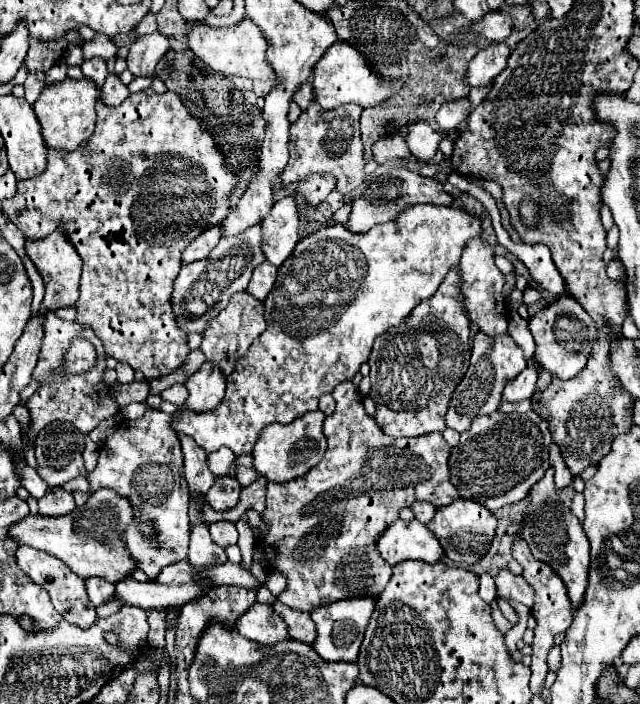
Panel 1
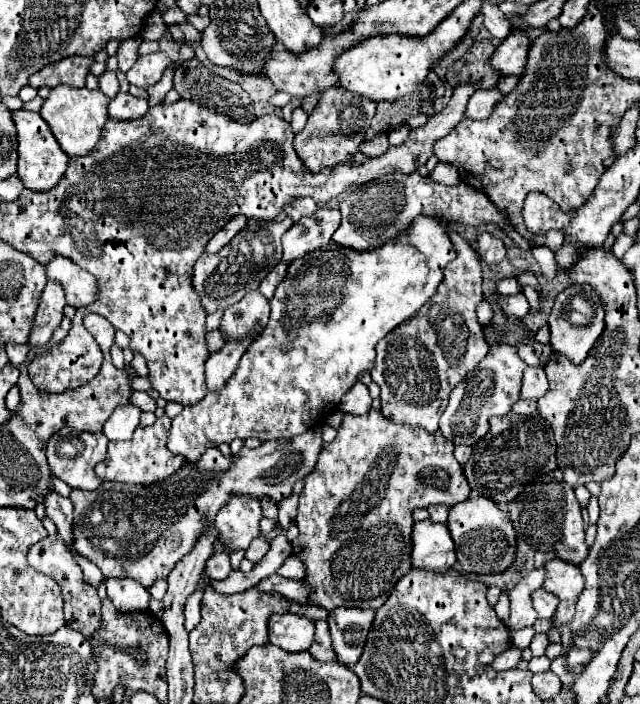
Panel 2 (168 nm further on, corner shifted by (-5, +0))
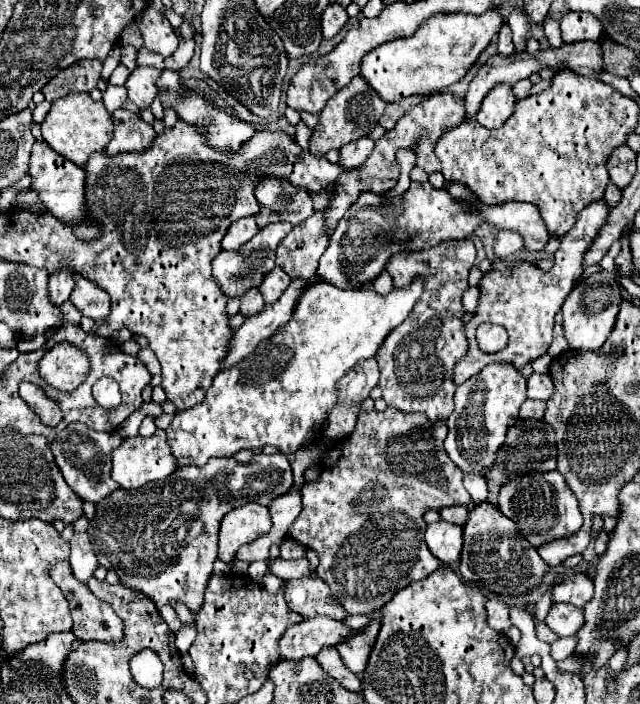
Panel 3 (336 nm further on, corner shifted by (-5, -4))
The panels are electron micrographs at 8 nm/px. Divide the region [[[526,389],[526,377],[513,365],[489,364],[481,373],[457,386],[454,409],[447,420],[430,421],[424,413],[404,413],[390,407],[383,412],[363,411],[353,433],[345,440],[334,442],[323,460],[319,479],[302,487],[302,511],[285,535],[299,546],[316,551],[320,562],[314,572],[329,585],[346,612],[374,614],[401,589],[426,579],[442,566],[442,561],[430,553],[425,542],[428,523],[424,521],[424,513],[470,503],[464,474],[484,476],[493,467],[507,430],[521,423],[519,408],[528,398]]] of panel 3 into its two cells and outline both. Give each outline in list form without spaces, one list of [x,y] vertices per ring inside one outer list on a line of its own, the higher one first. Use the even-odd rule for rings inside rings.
[[[489,364],[481,373],[457,386],[454,409],[446,420],[448,427],[444,447],[450,460],[464,474],[484,476],[498,458],[498,450],[505,443],[507,430],[521,423],[519,408],[528,398],[526,377],[511,364]]]
[[[390,407],[383,412],[377,410],[363,411],[358,417],[357,426],[353,433],[347,436],[345,440],[334,442],[333,447],[323,460],[319,479],[315,482],[307,482],[302,487],[302,511],[293,525],[285,531],[285,535],[293,539],[299,546],[303,545],[316,551],[320,562],[314,572],[322,581],[325,581],[326,585],[329,585],[334,596],[341,602],[342,608],[345,608],[350,615],[374,614],[374,612],[381,610],[383,605],[388,604],[388,601],[391,601],[397,592],[401,592],[401,589],[405,589],[416,581],[426,579],[428,575],[442,566],[442,561],[437,560],[437,557],[430,553],[429,546],[425,542],[424,533],[428,523],[424,521],[424,513],[427,510],[440,510],[447,506],[468,505],[470,503],[470,495],[464,486],[464,473],[450,460],[444,447],[447,434],[446,420],[430,421],[424,413],[404,413],[400,409]]]

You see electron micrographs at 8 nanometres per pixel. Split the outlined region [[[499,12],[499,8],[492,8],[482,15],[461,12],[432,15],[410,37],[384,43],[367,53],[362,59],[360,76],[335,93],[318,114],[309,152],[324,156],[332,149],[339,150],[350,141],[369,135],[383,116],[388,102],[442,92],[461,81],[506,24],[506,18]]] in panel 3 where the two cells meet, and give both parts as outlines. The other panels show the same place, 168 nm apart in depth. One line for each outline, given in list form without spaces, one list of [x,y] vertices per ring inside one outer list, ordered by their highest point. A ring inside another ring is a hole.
[[[492,8],[482,15],[461,12],[432,15],[410,37],[384,43],[367,53],[362,59],[360,76],[364,77],[382,100],[391,103],[402,101],[409,96],[445,91],[449,85],[465,77],[467,71],[491,44],[494,35],[499,34],[502,25],[506,24],[506,18],[499,12],[499,8]]]
[[[363,76],[355,77],[349,85],[335,93],[318,114],[318,123],[309,142],[309,152],[314,156],[324,156],[332,149],[344,148],[350,141],[361,140],[361,137],[369,135],[378,124],[387,105],[388,102],[382,100],[381,96],[370,88]]]

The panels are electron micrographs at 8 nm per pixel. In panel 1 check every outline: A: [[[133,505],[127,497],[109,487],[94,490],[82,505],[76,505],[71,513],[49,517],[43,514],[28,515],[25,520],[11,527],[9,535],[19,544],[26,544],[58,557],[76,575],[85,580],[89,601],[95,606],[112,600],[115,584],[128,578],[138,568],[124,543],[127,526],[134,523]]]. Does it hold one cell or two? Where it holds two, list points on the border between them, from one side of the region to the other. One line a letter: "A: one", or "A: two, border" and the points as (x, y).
A: two, border (85, 580), (94, 575), (100, 576), (114, 584)

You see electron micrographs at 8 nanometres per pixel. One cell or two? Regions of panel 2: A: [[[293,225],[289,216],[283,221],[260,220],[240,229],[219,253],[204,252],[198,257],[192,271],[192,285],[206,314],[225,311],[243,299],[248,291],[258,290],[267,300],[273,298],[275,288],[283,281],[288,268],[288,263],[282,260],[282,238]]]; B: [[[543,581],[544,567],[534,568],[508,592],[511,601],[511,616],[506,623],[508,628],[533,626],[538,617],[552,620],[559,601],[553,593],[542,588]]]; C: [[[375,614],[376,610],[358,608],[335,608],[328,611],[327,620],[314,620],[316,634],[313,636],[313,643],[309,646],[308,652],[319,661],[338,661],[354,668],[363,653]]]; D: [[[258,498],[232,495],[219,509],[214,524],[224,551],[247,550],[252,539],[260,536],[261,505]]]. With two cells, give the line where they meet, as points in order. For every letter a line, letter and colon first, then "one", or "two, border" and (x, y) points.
A: two, border (281, 259), (260, 280), (258, 289)
B: two, border (541, 588), (537, 588), (530, 595), (532, 606), (538, 616)
C: two, border (327, 620), (329, 638), (336, 660)
D: one

